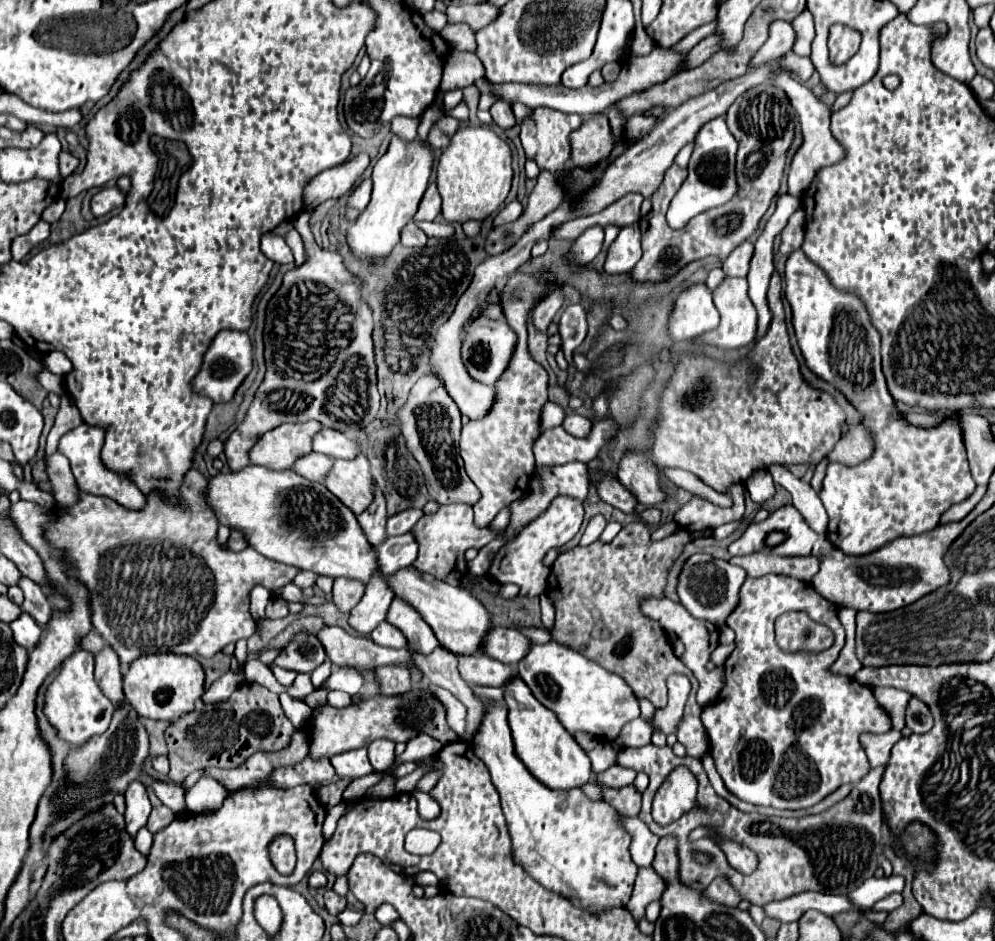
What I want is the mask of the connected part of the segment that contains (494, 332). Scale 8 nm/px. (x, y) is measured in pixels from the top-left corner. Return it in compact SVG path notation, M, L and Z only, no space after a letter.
M477 318L473 322L469 322L463 328L463 346L461 346L461 358L467 366L467 370L471 372L471 376L483 384L493 386L495 380L499 380L499 376L505 372L509 360L511 360L511 352L515 350L515 330L509 328L509 324L505 320L491 320L491 318Z

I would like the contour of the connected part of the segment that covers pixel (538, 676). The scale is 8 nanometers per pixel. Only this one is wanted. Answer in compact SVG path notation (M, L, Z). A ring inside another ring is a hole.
M557 642L535 644L529 654L517 664L521 680L529 686L533 696L549 710L553 710L569 734L589 732L599 740L615 740L621 728L639 718L639 702L629 684L595 660L581 656Z

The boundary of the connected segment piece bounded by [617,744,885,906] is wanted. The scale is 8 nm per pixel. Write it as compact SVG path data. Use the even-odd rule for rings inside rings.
M641 746L641 748L621 748L617 754L617 764L625 768L633 768L635 772L647 772L649 776L649 788L642 793L641 812L639 818L649 826L649 830L657 836L677 836L679 838L679 858L681 858L681 880L687 882L687 886L695 890L703 890L711 884L715 876L727 876L729 882L739 890L741 898L751 900L757 906L763 906L771 900L783 900L789 896L795 896L799 892L815 890L823 894L847 894L853 892L861 882L873 876L873 872L879 866L881 856L881 824L883 824L883 812L881 812L881 798L879 798L879 782L883 778L885 766L873 768L857 786L853 786L851 794L835 804L833 808L815 814L815 816L803 816L803 818L767 818L761 814L745 814L731 806L727 800L715 794L711 788L707 774L701 766L699 758L685 756L679 758L673 754L669 746ZM677 766L687 766L693 776L699 782L697 790L697 808L683 814L681 820L675 820L667 826L655 824L652 815L652 799L657 788L665 782L669 772ZM697 826L713 826L723 836L741 842L749 846L759 856L759 868L751 876L739 874L735 868L729 866L725 854L721 848L709 840L697 840L689 842L687 834ZM693 852L701 852L711 856L711 864L699 864L693 858Z

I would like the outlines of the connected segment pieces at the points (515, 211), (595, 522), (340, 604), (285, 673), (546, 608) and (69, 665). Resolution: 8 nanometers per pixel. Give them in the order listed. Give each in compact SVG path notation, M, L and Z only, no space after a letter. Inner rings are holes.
M511 202L511 204L507 204L497 216L495 216L495 226L501 226L501 224L507 224L507 222L515 222L519 216L523 214L523 206L521 206L521 202Z
M593 516L593 518L591 518L591 522L587 524L587 528L585 528L583 536L581 536L579 546L589 546L591 542L599 540L599 536L601 536L601 524L605 524L603 516Z
M339 578L333 584L333 602L341 612L351 612L351 608L361 600L363 592L365 584L359 584L359 580Z
M269 664L269 668L271 668L273 676L277 678L277 682L283 684L283 686L291 686L297 677L296 672L285 670L285 668L279 668L279 666L275 666L275 664Z
M543 593L539 596L540 607L541 607L541 620L544 626L551 630L555 621L555 608L551 599L546 593Z
M75 650L59 668L53 682L47 686L45 692L45 716L49 724L57 730L57 736L71 746L85 744L91 736L99 734L101 730L107 730L115 706L111 706L111 700L103 696L99 684L93 678L93 666L95 658L93 654L85 650Z

